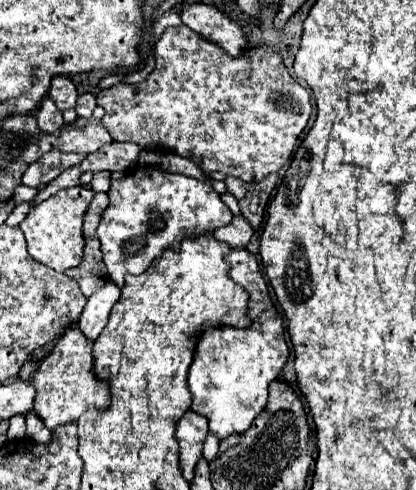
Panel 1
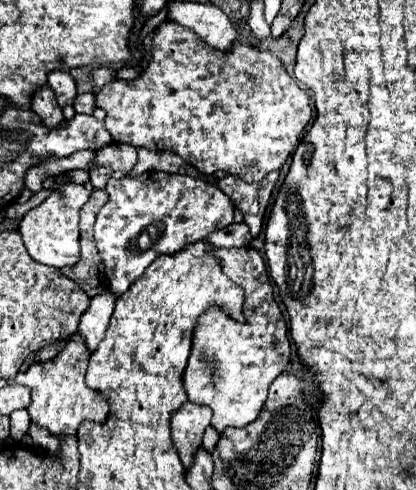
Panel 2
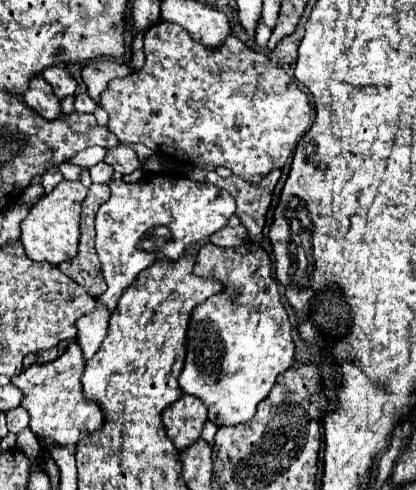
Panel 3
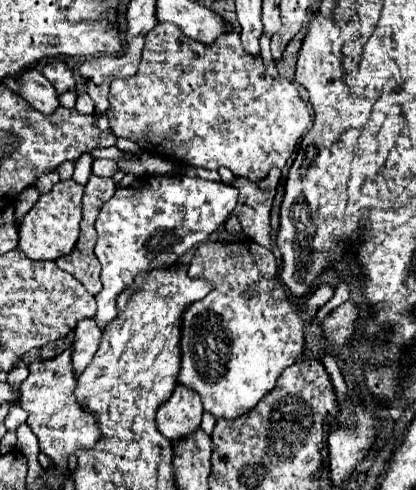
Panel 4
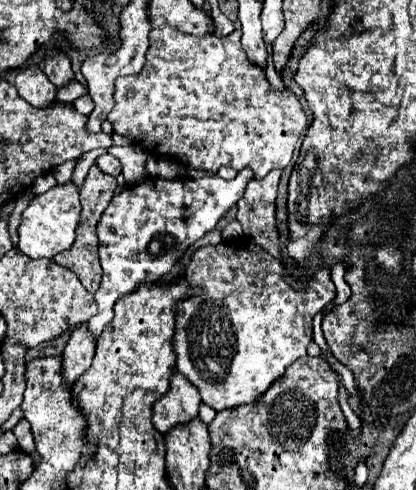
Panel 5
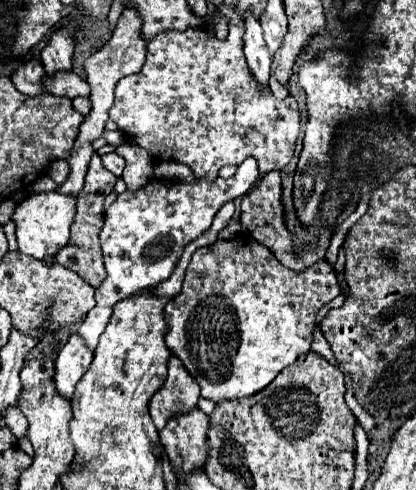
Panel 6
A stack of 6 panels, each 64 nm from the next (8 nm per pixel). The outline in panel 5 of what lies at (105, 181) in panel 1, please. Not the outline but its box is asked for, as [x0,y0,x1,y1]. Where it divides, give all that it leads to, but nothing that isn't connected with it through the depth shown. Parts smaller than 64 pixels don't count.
[96,154,122,176]

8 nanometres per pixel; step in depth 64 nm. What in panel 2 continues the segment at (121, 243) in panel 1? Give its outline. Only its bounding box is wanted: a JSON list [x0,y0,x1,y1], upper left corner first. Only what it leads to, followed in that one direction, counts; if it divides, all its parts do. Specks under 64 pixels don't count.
[94,172,234,296]

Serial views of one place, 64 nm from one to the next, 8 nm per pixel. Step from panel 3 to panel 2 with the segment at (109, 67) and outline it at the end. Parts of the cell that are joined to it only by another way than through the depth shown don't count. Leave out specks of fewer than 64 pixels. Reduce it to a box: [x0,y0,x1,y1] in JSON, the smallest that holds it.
[92,66,116,88]

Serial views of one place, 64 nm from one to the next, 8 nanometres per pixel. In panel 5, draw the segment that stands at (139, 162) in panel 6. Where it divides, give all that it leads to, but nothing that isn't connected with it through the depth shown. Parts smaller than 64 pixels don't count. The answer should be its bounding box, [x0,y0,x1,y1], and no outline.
[108,144,148,184]

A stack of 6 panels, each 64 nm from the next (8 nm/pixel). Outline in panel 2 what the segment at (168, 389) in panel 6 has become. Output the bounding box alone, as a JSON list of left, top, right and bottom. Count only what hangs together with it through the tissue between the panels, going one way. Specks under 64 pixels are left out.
[172,402,210,470]

